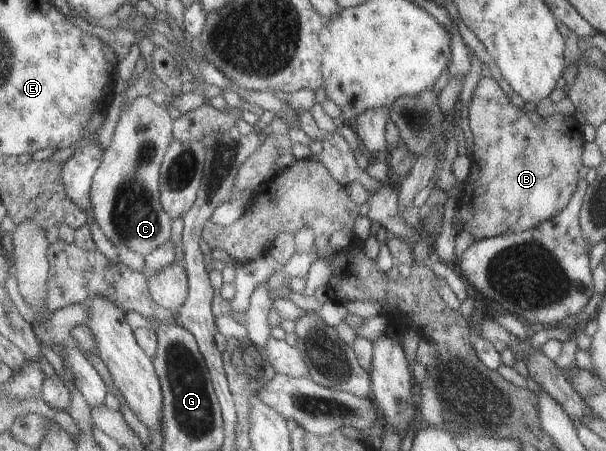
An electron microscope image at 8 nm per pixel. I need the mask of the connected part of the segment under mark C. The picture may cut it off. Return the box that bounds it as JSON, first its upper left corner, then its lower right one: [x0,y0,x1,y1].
[91,96,174,258]

